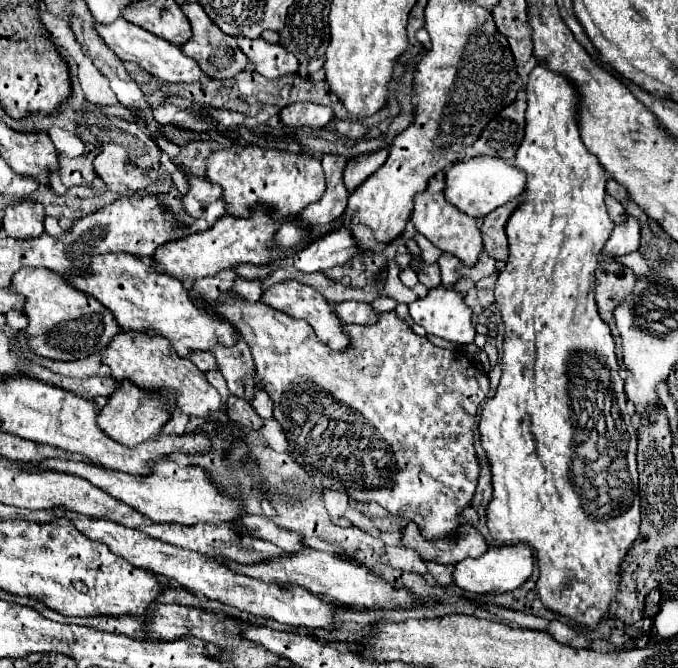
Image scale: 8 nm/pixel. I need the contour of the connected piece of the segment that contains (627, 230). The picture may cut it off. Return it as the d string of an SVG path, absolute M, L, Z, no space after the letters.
M629 217L623 225L617 225L611 233L611 237L607 239L603 253L607 253L609 257L623 257L627 253L637 251L639 247L639 221Z

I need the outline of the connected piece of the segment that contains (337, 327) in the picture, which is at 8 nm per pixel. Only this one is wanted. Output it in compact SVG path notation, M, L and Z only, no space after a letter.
M283 281L283 283L277 283L273 287L269 287L263 297L261 297L261 303L277 309L277 311L283 311L287 313L289 317L293 319L303 319L307 321L313 329L315 329L315 335L319 337L319 341L323 341L325 345L329 345L333 351L341 351L349 345L349 339L347 335L343 333L341 329L341 323L333 311L331 305L327 305L327 301L323 299L323 295L319 295L315 289L299 283L299 281Z

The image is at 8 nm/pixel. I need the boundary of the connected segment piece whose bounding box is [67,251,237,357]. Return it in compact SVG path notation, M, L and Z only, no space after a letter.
M107 253L95 255L85 275L71 275L67 283L75 289L93 295L103 303L119 323L121 331L145 331L155 333L171 341L171 347L181 357L191 351L209 351L215 345L233 345L237 341L235 327L219 317L203 315L189 299L187 287L165 273L155 273L147 263L131 253Z

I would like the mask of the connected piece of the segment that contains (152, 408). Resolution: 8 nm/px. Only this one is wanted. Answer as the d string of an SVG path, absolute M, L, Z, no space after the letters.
M125 381L107 401L107 405L97 415L97 425L103 433L107 433L117 443L125 447L135 447L161 431L161 427L169 421L171 413L167 413L167 399L163 395L151 395L131 381Z

